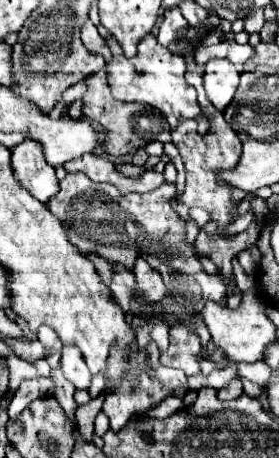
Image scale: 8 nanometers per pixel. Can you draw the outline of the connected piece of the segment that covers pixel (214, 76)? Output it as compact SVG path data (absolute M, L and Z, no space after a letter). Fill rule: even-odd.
M211 59L205 65L203 85L207 91L209 101L219 109L225 111L227 105L233 101L233 95L239 85L239 71L227 59Z

